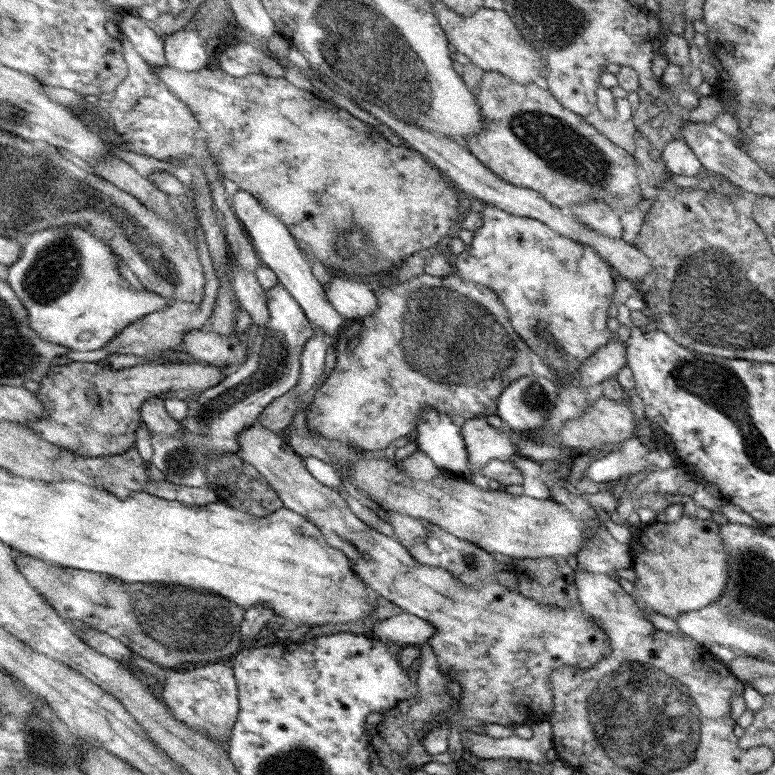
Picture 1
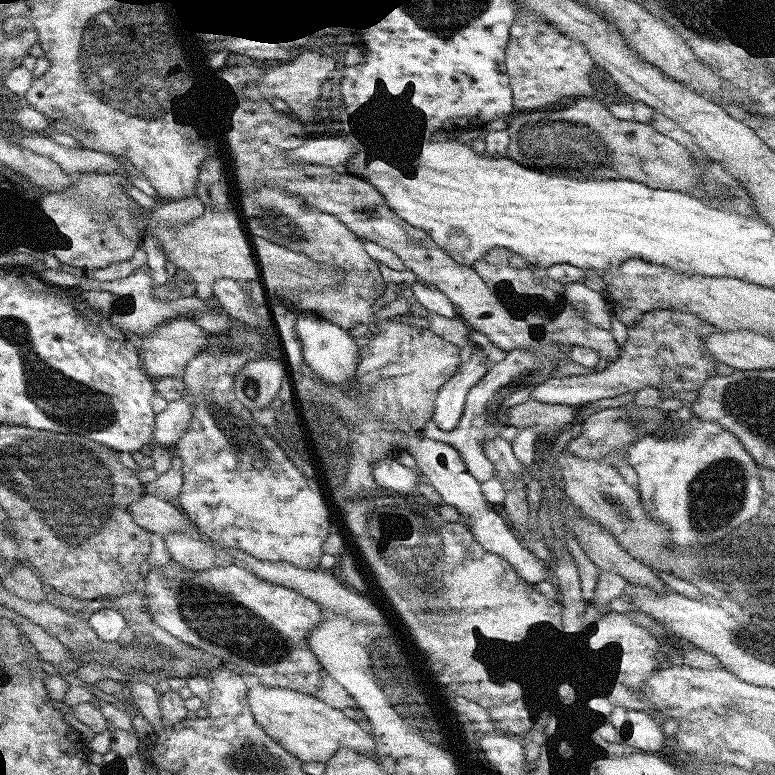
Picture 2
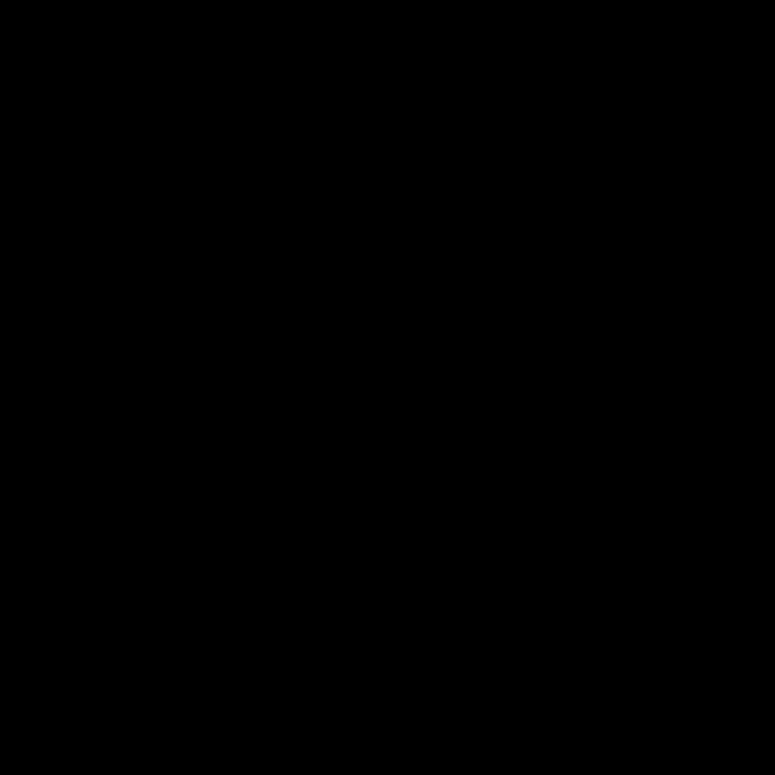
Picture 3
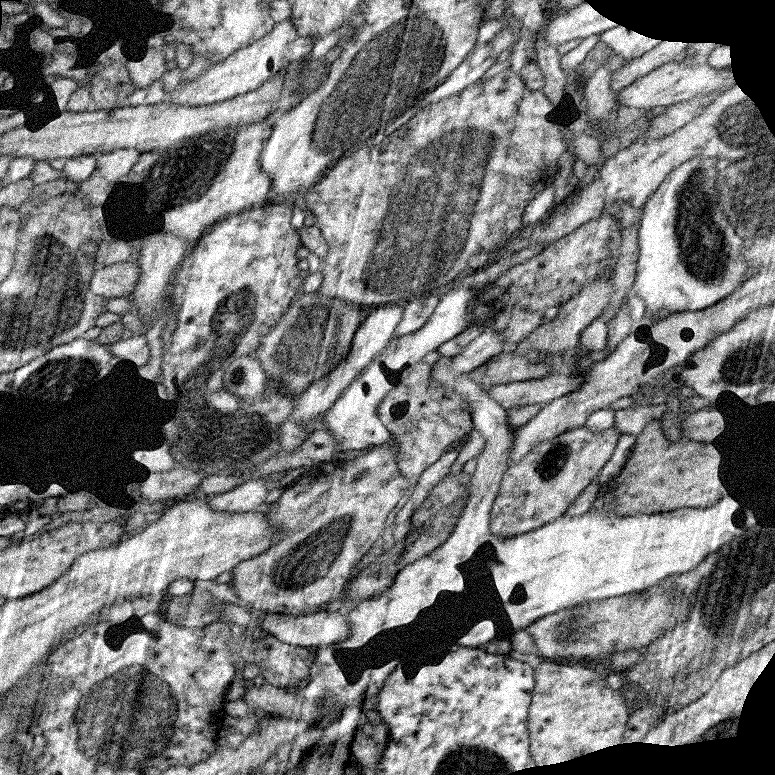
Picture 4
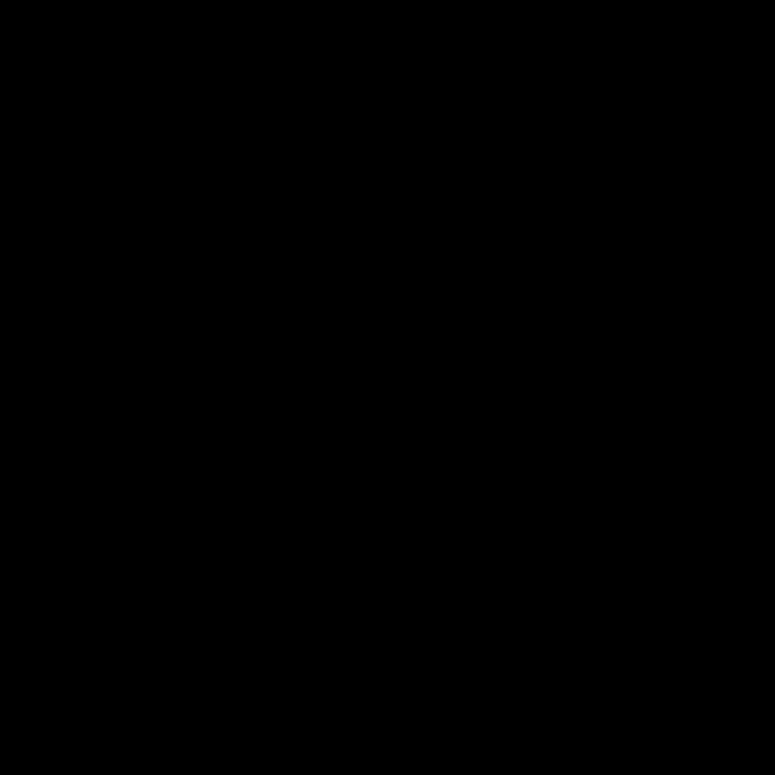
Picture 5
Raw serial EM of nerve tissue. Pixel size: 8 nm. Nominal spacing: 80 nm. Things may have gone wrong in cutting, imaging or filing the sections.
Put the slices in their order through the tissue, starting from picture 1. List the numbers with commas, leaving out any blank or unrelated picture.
1, 2, 4

